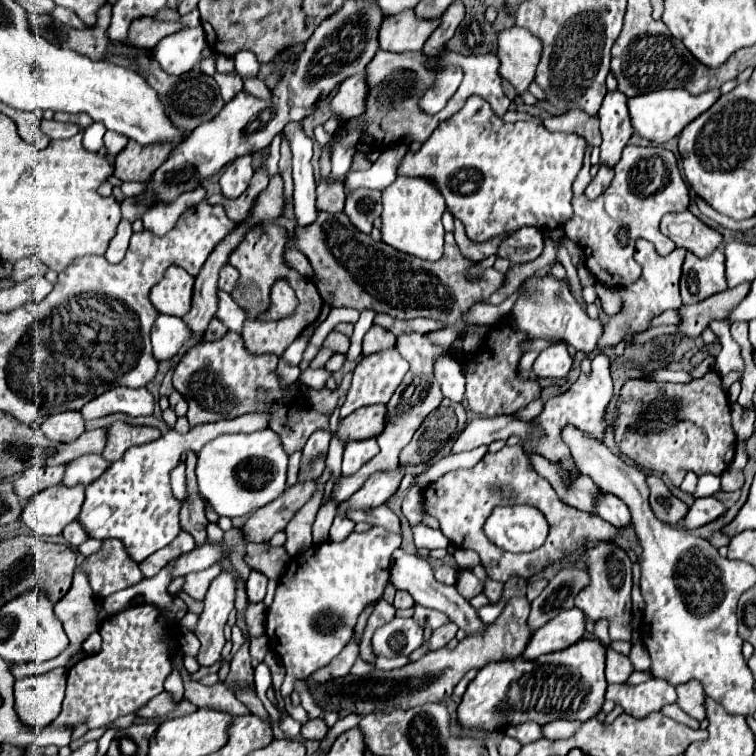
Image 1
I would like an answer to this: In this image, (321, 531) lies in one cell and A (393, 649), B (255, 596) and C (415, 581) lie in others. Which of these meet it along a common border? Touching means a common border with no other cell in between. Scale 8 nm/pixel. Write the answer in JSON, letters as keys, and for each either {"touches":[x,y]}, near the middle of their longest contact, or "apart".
{"A":"apart","B":"apart","C":"apart"}

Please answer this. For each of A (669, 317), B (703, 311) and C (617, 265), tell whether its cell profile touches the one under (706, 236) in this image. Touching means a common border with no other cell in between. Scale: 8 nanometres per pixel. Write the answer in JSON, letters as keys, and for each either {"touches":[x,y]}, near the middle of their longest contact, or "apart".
{"A":"apart","B":"apart","C":{"touches":[662,232]}}

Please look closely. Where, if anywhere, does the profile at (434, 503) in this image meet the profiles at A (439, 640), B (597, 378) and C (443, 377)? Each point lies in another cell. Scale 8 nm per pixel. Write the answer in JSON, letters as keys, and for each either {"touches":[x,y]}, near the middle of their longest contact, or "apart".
{"A":"apart","B":{"touches":[523,451]},"C":"apart"}

